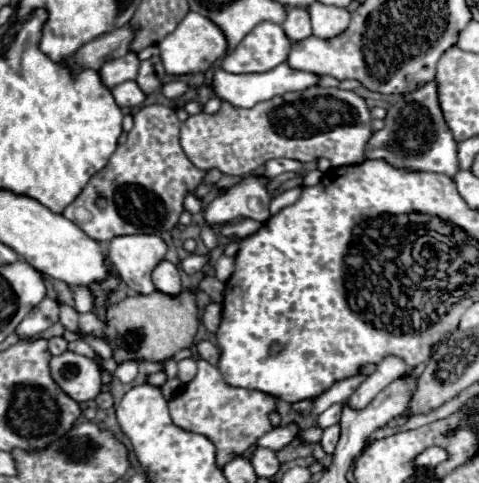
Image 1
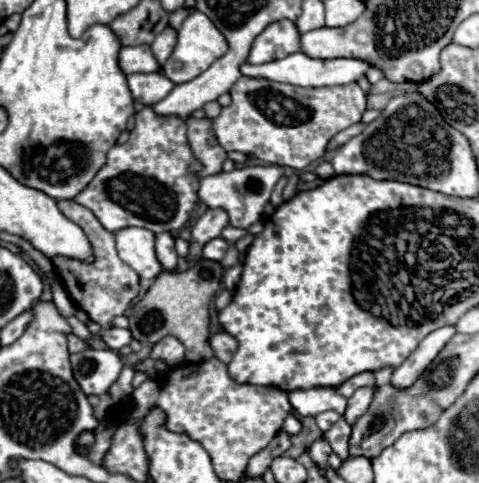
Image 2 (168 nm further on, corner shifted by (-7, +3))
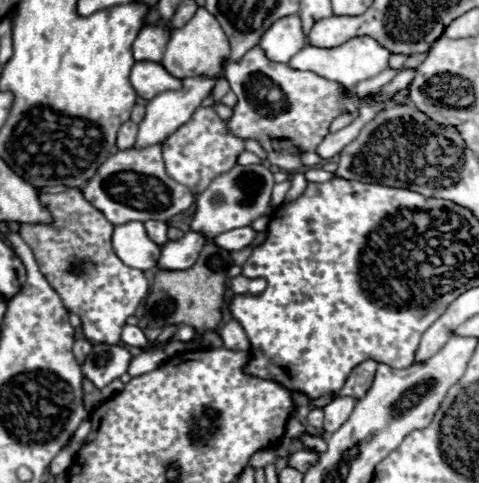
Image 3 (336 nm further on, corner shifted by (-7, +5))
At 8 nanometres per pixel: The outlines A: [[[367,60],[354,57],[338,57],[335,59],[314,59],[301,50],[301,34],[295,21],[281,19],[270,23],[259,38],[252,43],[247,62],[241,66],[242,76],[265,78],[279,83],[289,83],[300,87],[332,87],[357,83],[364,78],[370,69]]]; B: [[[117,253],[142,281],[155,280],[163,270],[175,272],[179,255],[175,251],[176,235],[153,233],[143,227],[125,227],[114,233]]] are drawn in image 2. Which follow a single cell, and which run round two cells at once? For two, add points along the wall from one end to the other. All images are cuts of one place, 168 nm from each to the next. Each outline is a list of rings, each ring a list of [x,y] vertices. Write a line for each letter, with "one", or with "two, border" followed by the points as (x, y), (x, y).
A: two, border (301, 50), (263, 63), (246, 62)
B: two, border (155, 234), (154, 252), (163, 269)

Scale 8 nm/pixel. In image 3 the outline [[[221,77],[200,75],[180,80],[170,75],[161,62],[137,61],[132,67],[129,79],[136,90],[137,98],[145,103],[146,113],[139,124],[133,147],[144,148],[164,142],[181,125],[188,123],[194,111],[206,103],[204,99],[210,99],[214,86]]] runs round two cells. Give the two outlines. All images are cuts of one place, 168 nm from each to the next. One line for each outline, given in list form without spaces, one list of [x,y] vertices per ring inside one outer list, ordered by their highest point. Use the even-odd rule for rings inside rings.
[[[137,61],[129,79],[136,90],[137,98],[144,103],[164,91],[180,89],[183,83],[183,80],[170,75],[161,62],[152,61]]]
[[[206,75],[188,77],[183,79],[182,87],[178,90],[164,91],[156,95],[154,99],[145,103],[146,113],[144,119],[140,122],[138,135],[133,147],[144,148],[164,142],[169,135],[177,131],[181,125],[188,123],[192,119],[192,114],[198,107],[204,105],[210,99],[214,86],[222,76],[211,77]]]

